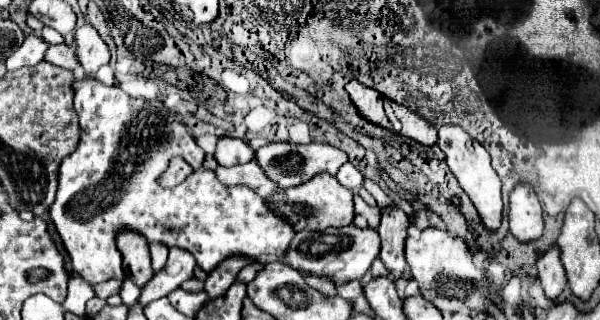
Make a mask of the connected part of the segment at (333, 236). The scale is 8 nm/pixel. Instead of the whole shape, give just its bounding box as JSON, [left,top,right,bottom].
[280,226,380,286]

